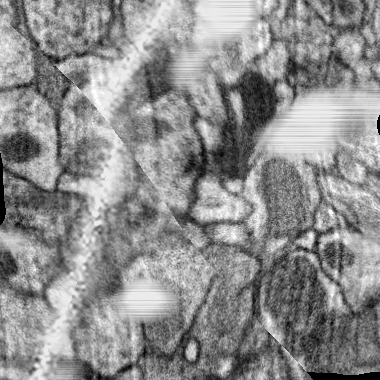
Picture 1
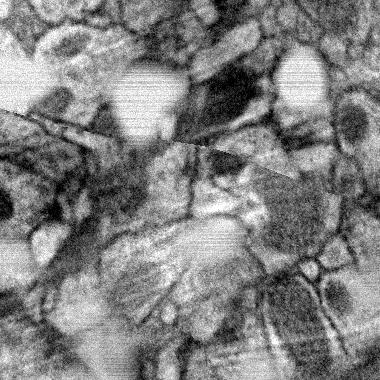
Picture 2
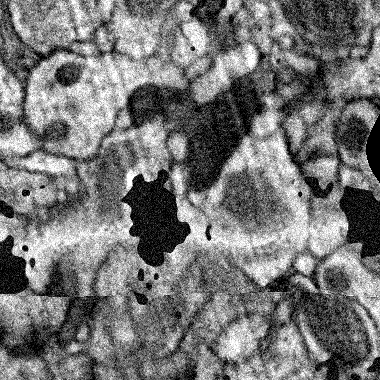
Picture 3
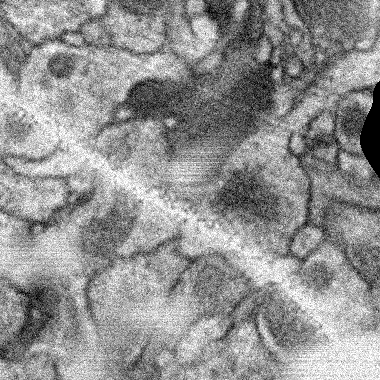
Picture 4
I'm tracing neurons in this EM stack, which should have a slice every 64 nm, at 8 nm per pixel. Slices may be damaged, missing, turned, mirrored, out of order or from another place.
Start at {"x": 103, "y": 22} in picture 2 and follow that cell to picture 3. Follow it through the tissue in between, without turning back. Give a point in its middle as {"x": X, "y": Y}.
{"x": 87, "y": 48}

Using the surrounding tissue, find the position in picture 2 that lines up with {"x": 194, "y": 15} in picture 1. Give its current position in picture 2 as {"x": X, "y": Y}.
{"x": 190, "y": 13}

